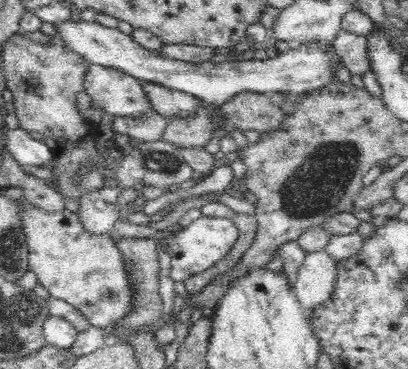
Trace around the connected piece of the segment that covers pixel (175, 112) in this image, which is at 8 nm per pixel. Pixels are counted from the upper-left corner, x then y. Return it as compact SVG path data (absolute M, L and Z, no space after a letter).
M142 80L141 87L148 97L152 109L167 119L189 117L203 104L203 101L198 97L172 90L153 82Z

